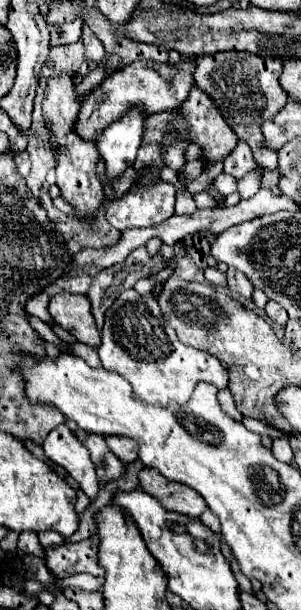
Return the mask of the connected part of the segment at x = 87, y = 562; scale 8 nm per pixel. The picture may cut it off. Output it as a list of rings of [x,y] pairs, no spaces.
[[[92,535],[80,543],[50,545],[46,549],[46,567],[56,579],[66,579],[78,573],[90,573],[104,577],[104,569],[98,565],[98,537]]]

